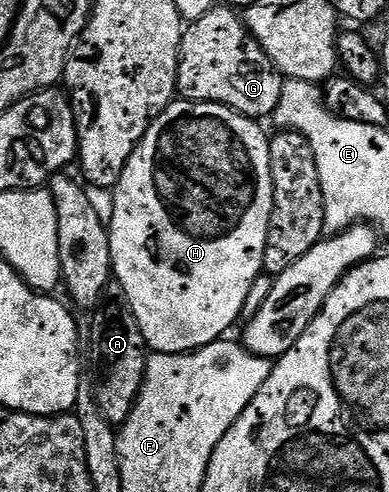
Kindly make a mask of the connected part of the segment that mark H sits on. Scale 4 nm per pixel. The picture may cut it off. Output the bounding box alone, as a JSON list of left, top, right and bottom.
[108,101,274,355]

